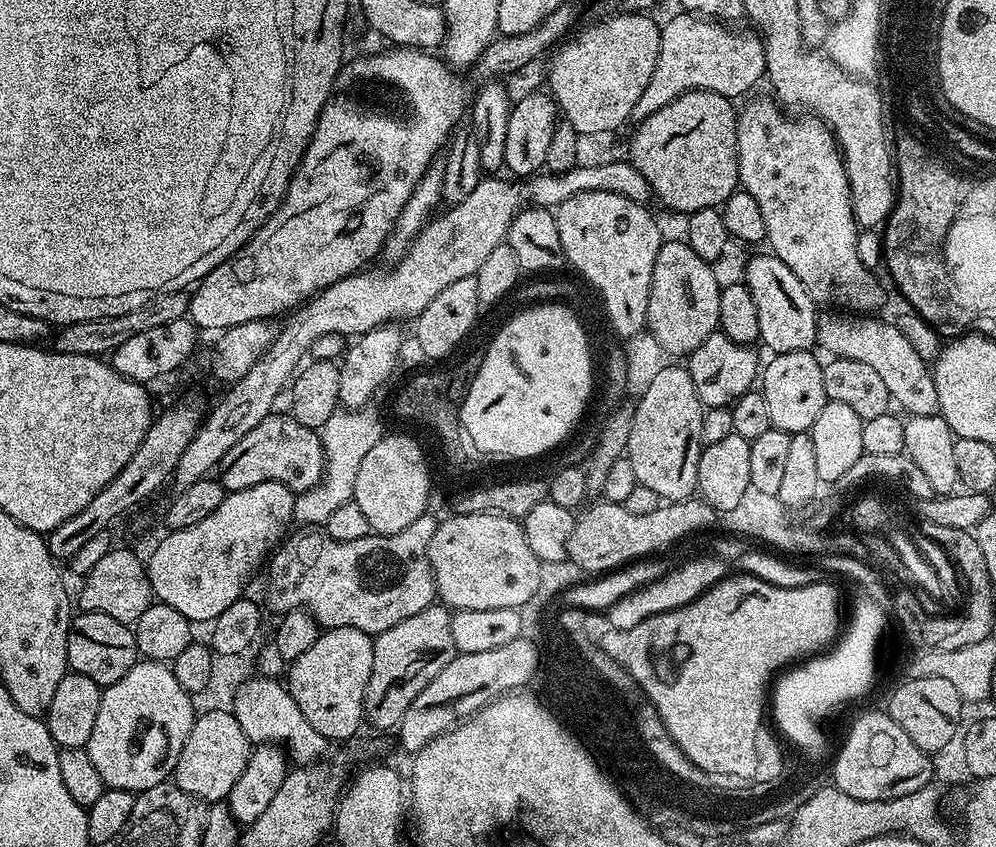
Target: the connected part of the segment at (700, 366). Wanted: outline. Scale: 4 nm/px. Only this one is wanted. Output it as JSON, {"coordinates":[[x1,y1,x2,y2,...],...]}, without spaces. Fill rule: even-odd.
{"coordinates":[[717,330,687,357,686,367,690,382,694,382,694,390,705,409,729,407,755,385,752,384,755,380,757,383,762,360,756,357,756,350,755,347,734,342,725,332]]}

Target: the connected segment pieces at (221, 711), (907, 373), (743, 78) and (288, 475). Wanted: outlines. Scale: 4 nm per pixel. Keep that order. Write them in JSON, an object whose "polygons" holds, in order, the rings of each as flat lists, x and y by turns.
{"polygons":[[[227,707,201,711,192,724,186,746,182,746,182,754,178,754,174,783,202,802,227,801,234,782,238,782,242,770,246,770,252,750,253,745,249,744,246,734,242,734,242,726,238,726,238,718,234,718]],[[824,310,817,315,816,341,831,357,854,358,873,367,893,401,911,416,937,415,940,409,936,383,917,348,896,326,878,316,863,316,840,310]],[[679,14,663,21,658,46,658,62,654,66,654,74,650,74,650,82,646,82,646,90,642,90,642,98,634,106,631,119,639,122,645,120,654,110,662,110,676,96,683,92,693,92,701,88,714,94,722,94,729,98,747,97,752,87,759,80,765,79,764,41,755,31,723,32,707,18,695,14]],[[291,414,267,416,246,438,226,450,220,460,218,479,225,493,246,490,262,482,282,482,293,494,310,490,324,477,324,451,319,431,302,426]]]}

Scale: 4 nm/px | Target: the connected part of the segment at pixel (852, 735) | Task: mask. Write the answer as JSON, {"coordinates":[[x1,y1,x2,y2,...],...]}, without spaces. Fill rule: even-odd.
{"coordinates":[[887,711,864,712,848,728,848,737,832,764,831,783,835,788,848,794,850,798,865,800,866,802,878,802,879,800,890,800,902,798,903,795,914,794,914,790,922,790,933,779,932,761,929,753,918,750,914,742,910,742,910,734,894,722]]}

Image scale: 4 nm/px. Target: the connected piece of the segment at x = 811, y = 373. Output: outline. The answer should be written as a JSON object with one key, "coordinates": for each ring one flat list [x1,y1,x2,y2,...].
{"coordinates":[[811,351,781,352,762,368,762,391,770,410,773,428,783,432,807,432,814,426,814,418,822,414,822,406,828,403,826,386,822,386,824,364,812,357]]}

